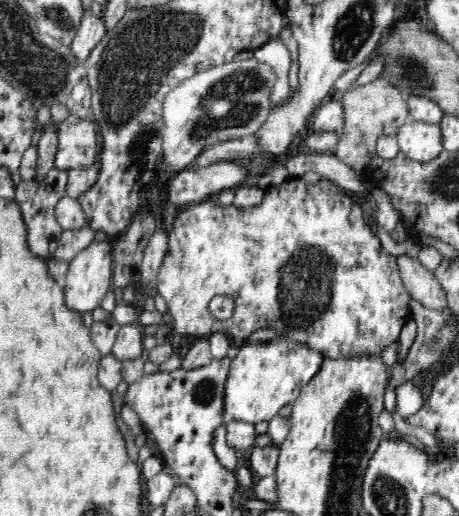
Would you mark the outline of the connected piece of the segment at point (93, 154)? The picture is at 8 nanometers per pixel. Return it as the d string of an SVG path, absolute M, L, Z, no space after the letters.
M68 114L62 121L56 122L51 117L43 131L50 127L57 132L54 168L71 171L96 163L100 153L99 133L96 133L95 122L90 118Z

